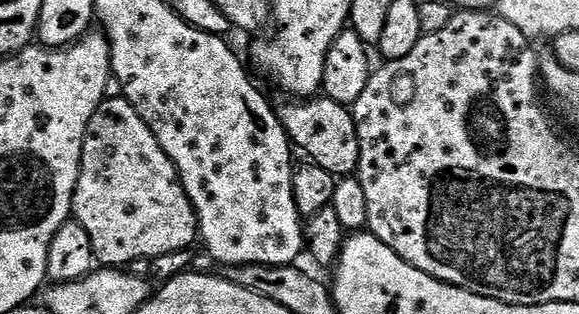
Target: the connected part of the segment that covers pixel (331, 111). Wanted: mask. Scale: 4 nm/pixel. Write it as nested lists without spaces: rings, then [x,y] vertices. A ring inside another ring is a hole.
[[[315,96],[309,100],[286,100],[286,103],[276,110],[278,119],[282,121],[282,126],[286,130],[291,143],[303,150],[305,157],[316,163],[320,168],[332,172],[335,176],[350,176],[357,171],[358,161],[360,160],[360,140],[356,132],[354,115],[347,107],[331,98],[325,96]]]

